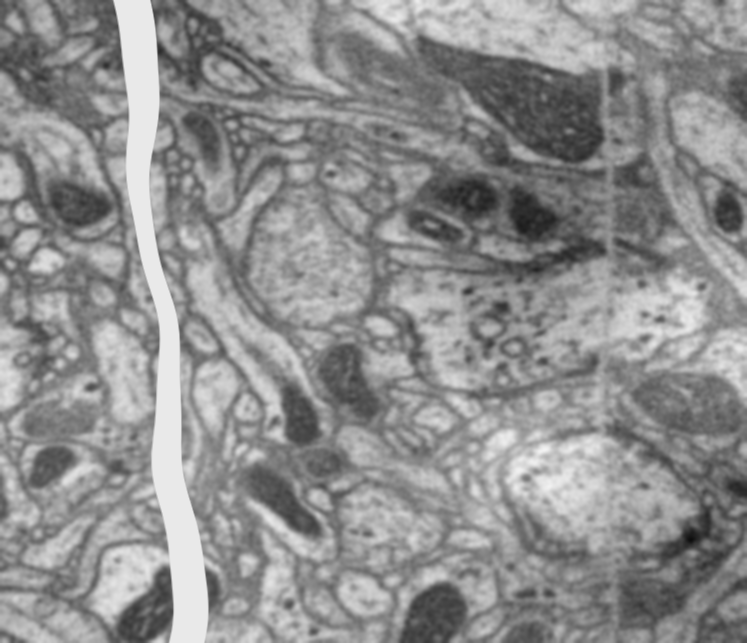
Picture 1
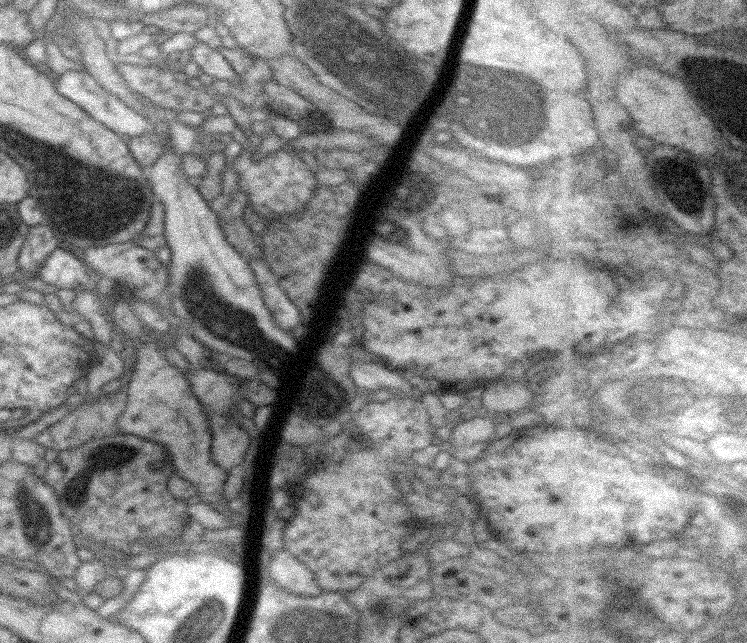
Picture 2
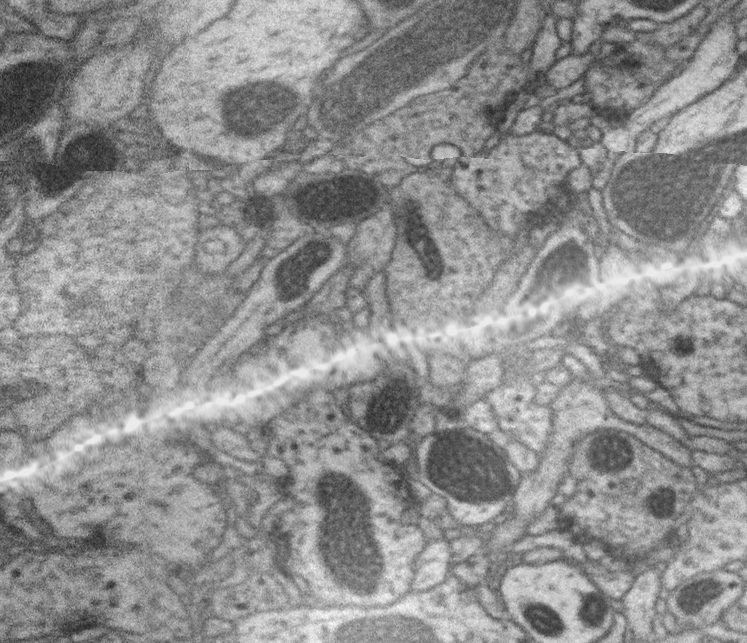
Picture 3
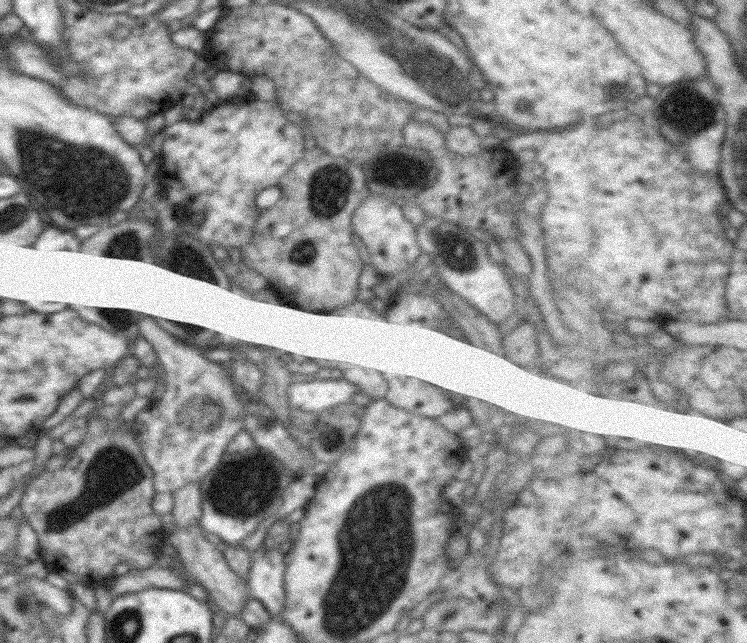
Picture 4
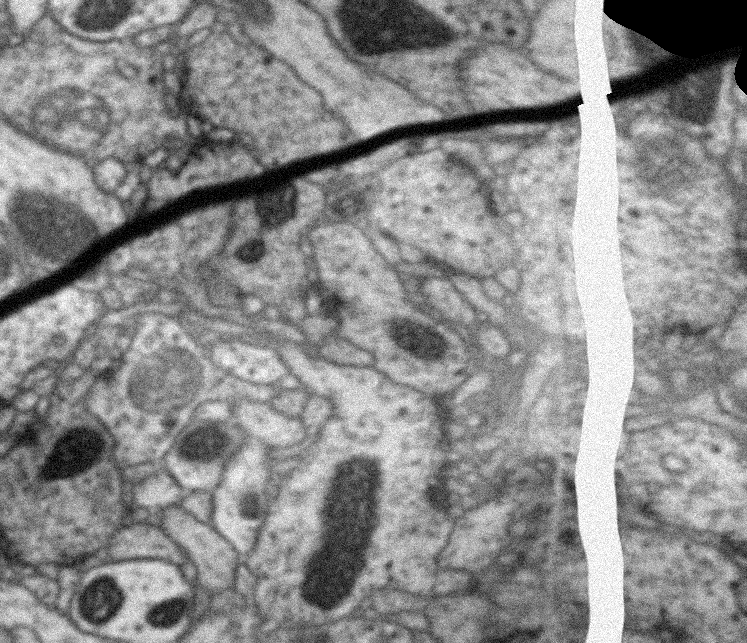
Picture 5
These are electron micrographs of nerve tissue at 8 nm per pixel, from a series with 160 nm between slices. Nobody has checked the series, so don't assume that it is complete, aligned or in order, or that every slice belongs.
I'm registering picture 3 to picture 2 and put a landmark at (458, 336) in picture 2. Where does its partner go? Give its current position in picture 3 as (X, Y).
(261, 342)

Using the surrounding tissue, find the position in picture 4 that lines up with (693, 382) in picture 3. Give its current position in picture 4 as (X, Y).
(27, 396)

